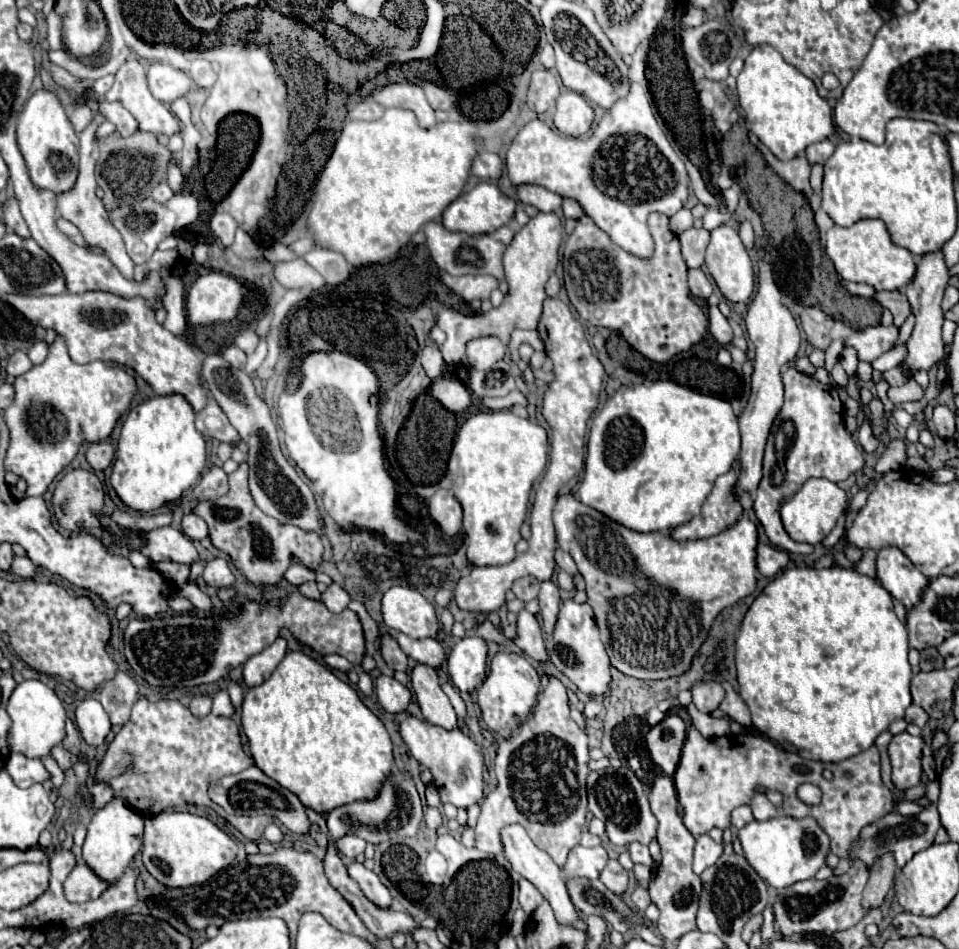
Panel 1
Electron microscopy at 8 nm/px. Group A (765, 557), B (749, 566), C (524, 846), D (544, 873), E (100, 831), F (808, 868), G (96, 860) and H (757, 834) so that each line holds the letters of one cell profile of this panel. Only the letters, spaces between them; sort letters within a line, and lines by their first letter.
A
B
C D
E G
F H

